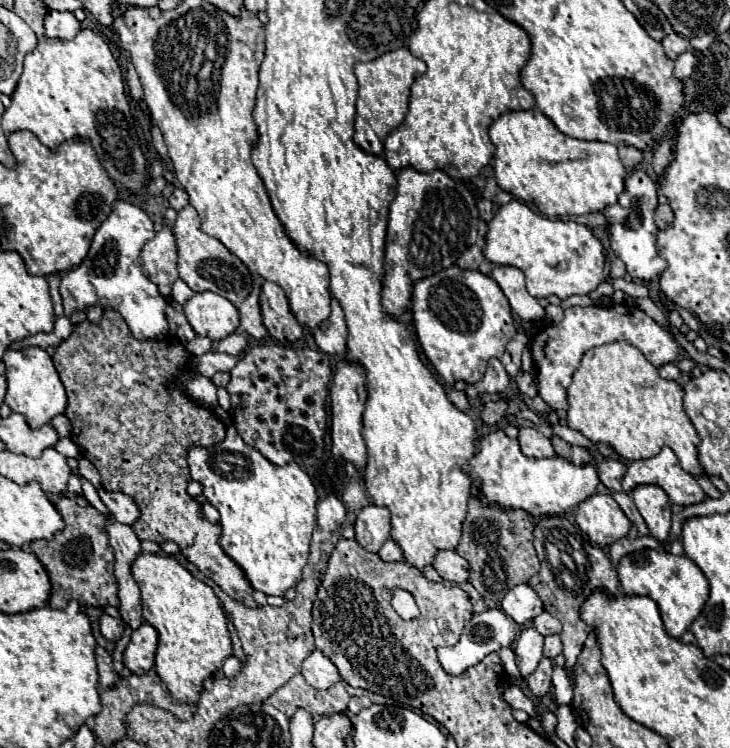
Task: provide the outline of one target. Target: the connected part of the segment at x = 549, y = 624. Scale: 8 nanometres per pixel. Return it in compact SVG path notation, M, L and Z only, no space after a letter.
M542 612L540 616L536 616L536 618L532 620L532 624L534 624L534 628L536 628L542 636L560 634L560 630L562 630L560 620L558 620L558 618L554 618L554 616L552 616L552 614L548 614L548 612Z

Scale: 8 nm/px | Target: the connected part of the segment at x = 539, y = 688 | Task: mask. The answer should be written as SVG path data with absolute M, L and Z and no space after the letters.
M542 658L538 668L526 678L526 684L528 684L530 692L534 696L538 696L538 698L544 696L550 690L550 686L552 686L550 676L552 676L552 662L550 662L550 658Z

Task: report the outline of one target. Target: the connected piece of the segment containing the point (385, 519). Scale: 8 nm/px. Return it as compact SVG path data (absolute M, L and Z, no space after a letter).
M366 506L360 510L356 518L356 540L362 548L370 552L378 552L382 544L390 538L390 510L384 506Z

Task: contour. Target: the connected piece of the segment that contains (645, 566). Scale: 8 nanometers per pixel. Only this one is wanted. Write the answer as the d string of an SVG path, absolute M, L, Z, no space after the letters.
M640 550L624 556L618 564L618 578L624 594L650 596L658 604L664 630L674 638L680 638L698 618L710 592L706 576L688 556L674 556L658 550Z

